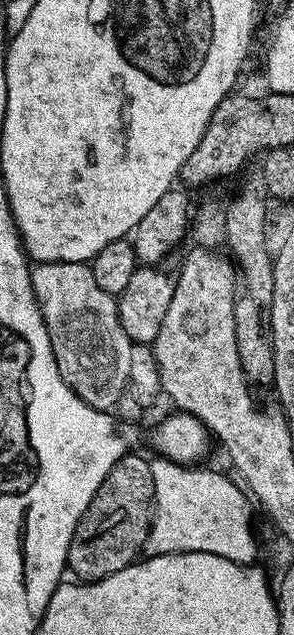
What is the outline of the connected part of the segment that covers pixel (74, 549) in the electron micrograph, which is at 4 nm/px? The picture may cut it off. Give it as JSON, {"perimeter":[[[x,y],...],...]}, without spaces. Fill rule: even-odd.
{"perimeter":[[[138,452],[125,454],[119,462],[112,464],[112,472],[108,472],[108,476],[104,476],[104,484],[96,488],[96,496],[92,496],[84,516],[80,516],[76,524],[76,532],[72,532],[72,544],[68,544],[66,557],[69,573],[83,583],[99,582],[131,565],[146,545],[154,508],[154,481],[149,461],[145,457],[142,459]]]}

